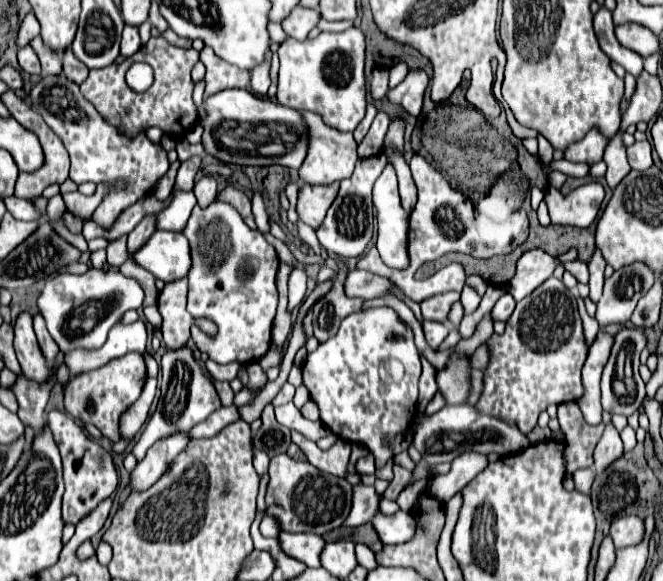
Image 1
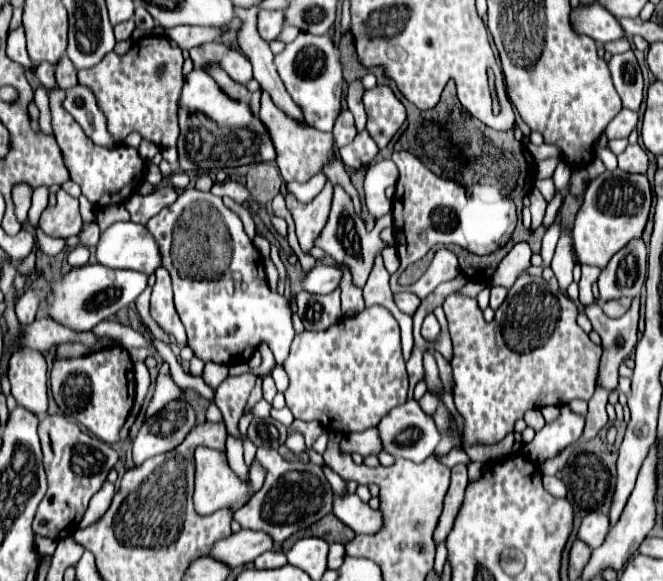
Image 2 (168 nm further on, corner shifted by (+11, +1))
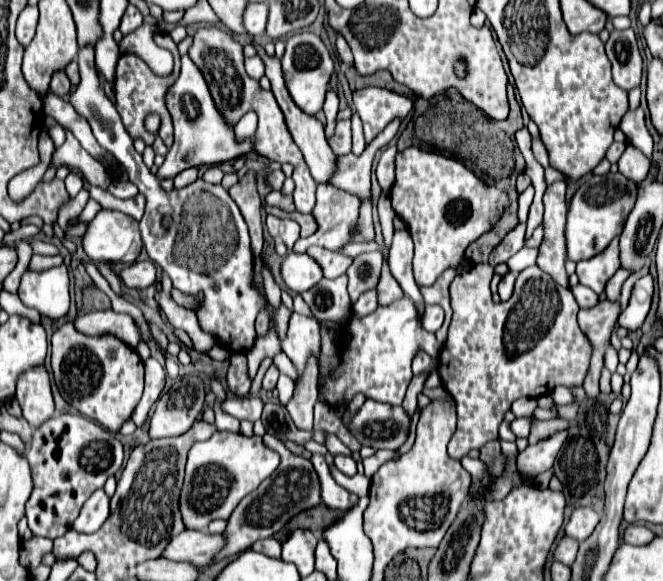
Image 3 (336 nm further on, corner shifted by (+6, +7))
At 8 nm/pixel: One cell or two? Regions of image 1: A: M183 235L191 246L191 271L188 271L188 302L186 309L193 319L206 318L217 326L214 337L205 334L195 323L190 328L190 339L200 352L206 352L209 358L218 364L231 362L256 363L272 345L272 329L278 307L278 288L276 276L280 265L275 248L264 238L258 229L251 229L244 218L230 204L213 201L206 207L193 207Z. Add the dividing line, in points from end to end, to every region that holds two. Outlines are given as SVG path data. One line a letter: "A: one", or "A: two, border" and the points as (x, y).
A: one

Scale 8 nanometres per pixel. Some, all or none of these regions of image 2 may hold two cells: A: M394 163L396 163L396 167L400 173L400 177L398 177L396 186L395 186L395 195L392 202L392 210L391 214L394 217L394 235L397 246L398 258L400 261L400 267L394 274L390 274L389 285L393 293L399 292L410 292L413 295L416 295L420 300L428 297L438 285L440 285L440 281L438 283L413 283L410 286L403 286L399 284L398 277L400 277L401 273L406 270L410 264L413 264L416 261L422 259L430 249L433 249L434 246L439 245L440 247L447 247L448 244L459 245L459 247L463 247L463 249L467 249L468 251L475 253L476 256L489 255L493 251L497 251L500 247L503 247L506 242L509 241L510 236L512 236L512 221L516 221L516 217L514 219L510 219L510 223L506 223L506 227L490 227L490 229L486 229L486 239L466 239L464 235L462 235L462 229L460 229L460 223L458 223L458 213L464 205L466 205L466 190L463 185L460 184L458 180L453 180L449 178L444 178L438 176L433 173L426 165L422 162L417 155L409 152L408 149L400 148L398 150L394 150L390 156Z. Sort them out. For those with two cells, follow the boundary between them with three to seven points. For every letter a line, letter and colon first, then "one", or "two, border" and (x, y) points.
A: one

